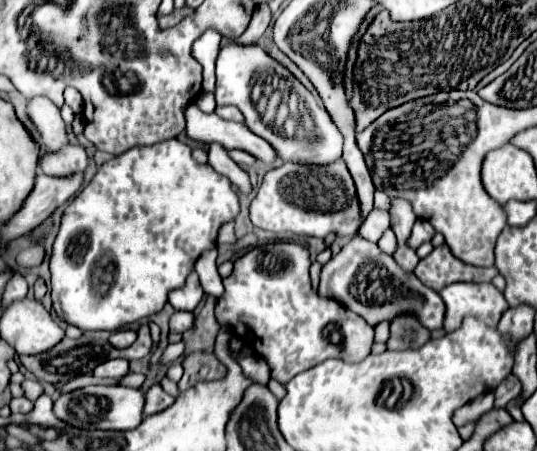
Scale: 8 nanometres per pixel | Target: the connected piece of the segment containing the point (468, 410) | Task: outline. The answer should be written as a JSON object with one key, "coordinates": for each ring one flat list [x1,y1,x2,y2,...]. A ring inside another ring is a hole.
{"coordinates":[[485,393,481,397,469,401,461,409,457,409,453,415,453,423,455,423,455,427,459,428,467,421,477,421,481,415,485,415,491,409,493,409,493,393]]}

